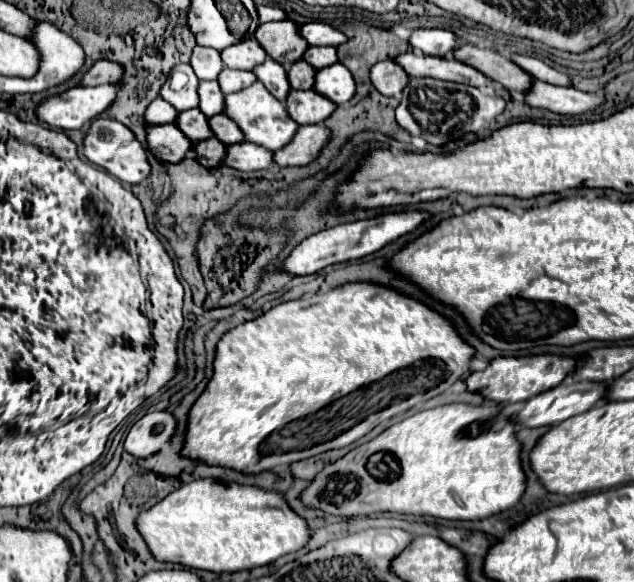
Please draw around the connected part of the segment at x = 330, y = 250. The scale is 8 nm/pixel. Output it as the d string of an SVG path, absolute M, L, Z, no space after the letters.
M390 212L390 214L382 214L378 218L372 218L372 220L356 220L356 222L348 222L348 224L338 224L334 228L322 230L314 236L308 236L306 240L302 240L290 252L290 256L282 262L280 270L294 274L294 276L304 276L304 274L314 274L314 272L318 272L330 264L336 264L336 262L362 258L366 254L380 250L388 242L416 230L426 218L428 218L426 212Z

